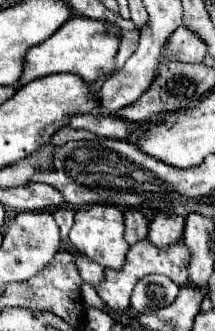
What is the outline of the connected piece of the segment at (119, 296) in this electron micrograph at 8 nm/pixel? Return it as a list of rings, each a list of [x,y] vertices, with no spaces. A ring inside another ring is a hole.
[[[142,239],[138,245],[132,245],[128,249],[128,255],[126,255],[126,263],[122,269],[118,271],[112,271],[112,269],[106,269],[106,277],[104,277],[104,283],[96,289],[100,299],[110,307],[110,309],[128,309],[130,305],[130,295],[132,295],[132,289],[134,285],[150,275],[150,273],[162,273],[166,277],[170,277],[176,285],[184,287],[186,285],[186,261],[190,259],[190,253],[186,253],[186,247],[182,243],[178,245],[172,245],[170,249],[156,249],[148,239]]]

